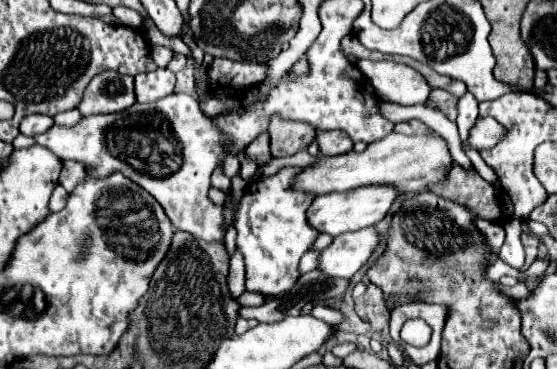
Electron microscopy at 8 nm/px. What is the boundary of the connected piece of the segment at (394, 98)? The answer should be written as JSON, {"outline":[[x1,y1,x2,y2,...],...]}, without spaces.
{"outline":[[358,61,356,67,360,69,360,73,364,73,364,77,368,77,368,81,372,81,372,87,376,89,382,101,390,101,398,105,418,105,424,103,430,95,430,87,426,79,408,65,398,65,390,61]]}

